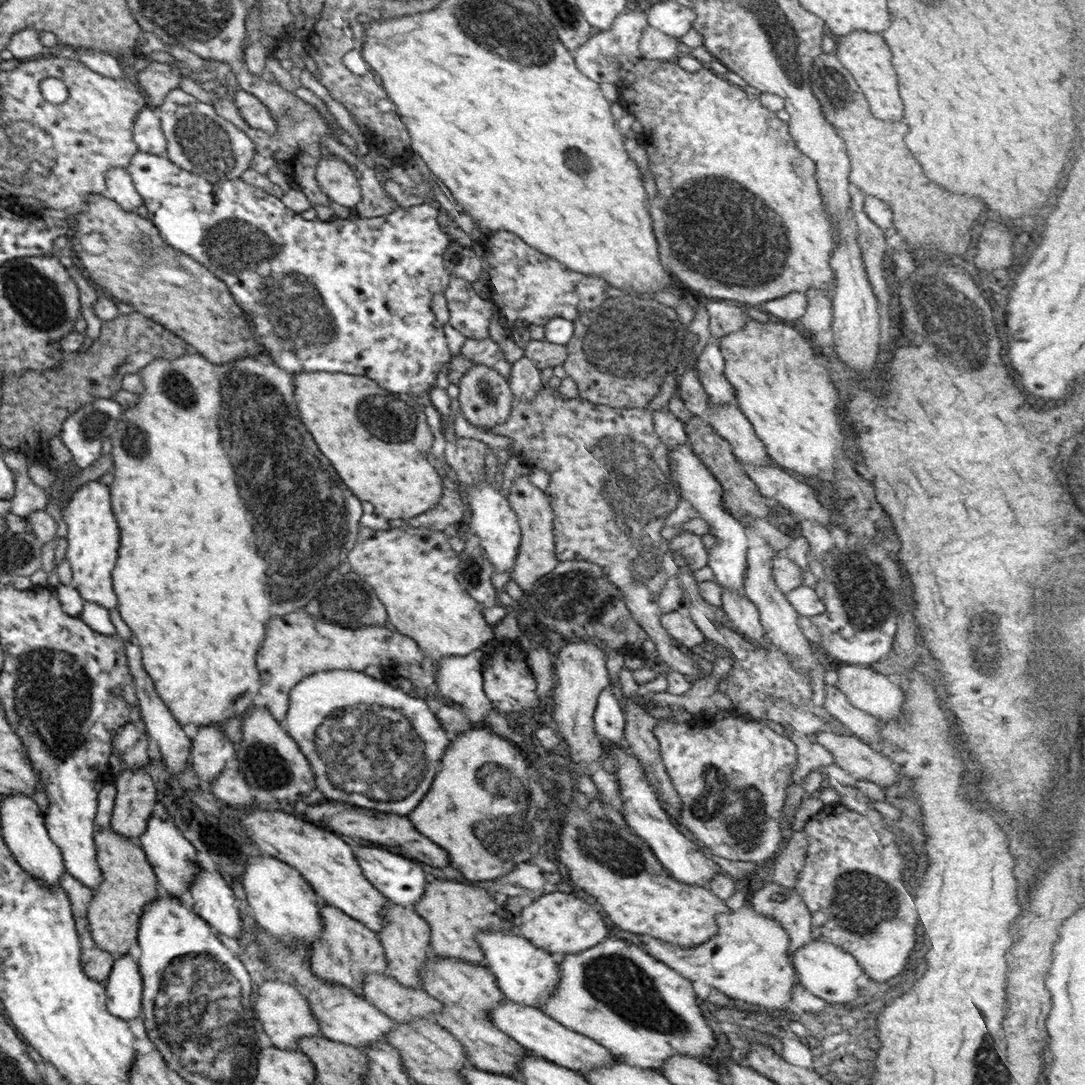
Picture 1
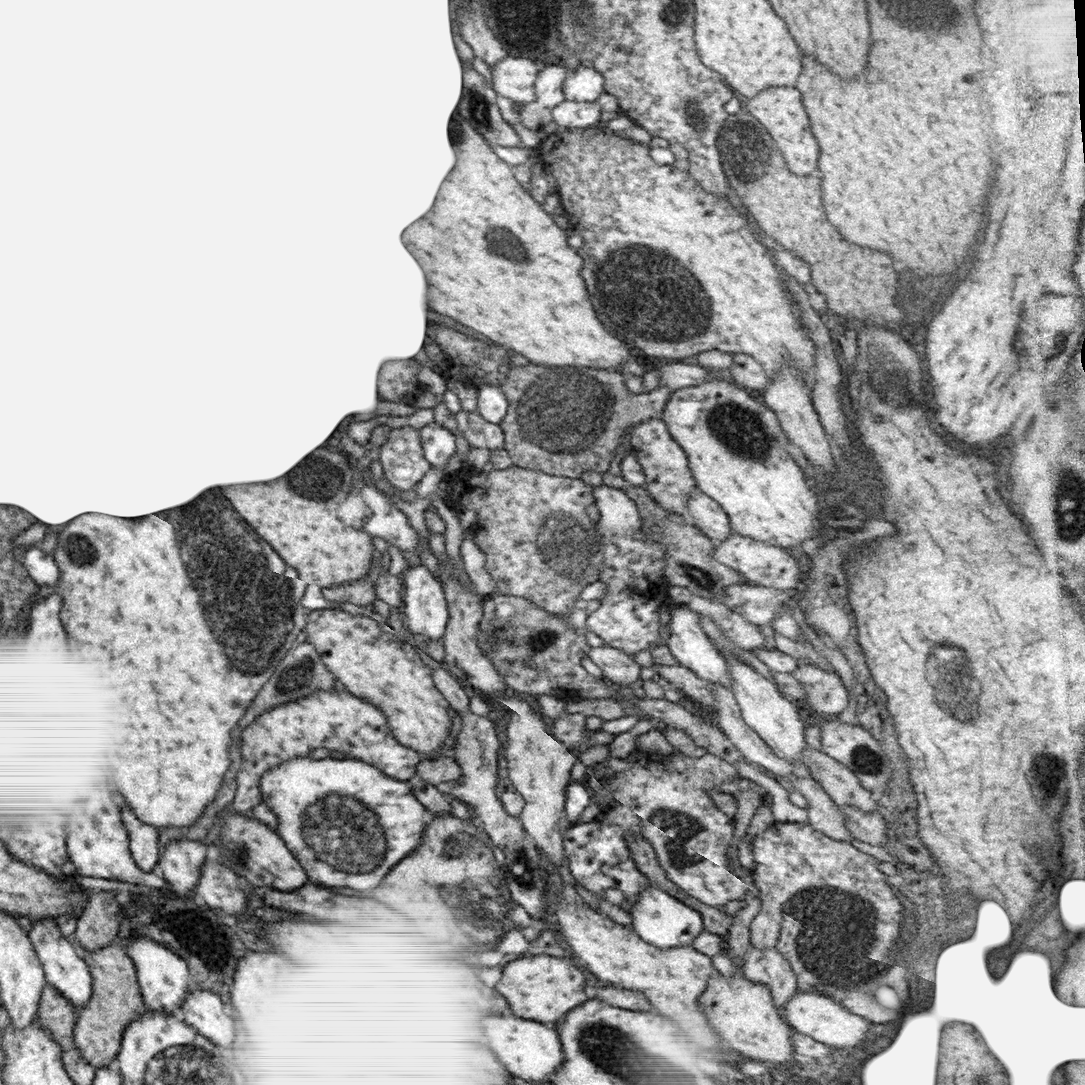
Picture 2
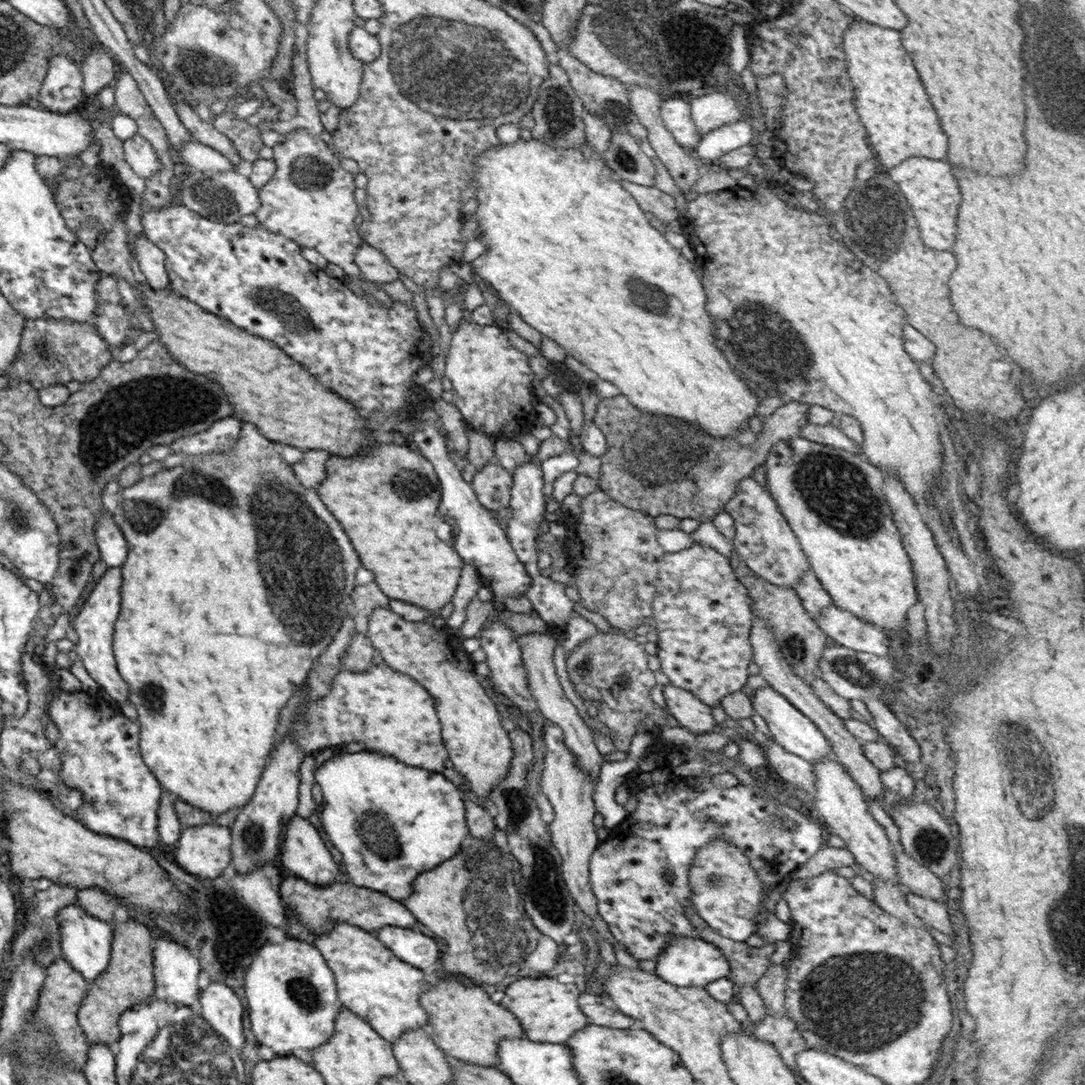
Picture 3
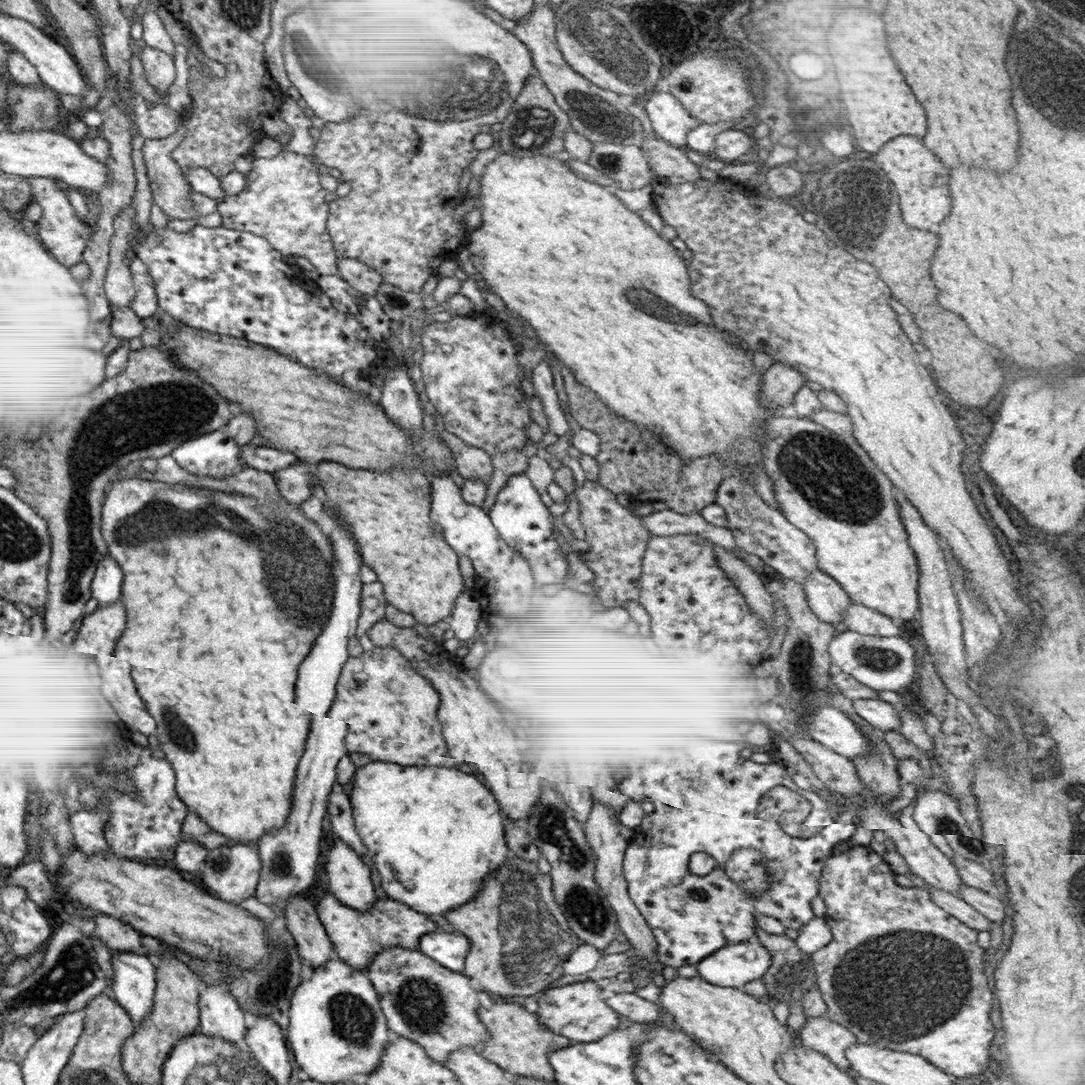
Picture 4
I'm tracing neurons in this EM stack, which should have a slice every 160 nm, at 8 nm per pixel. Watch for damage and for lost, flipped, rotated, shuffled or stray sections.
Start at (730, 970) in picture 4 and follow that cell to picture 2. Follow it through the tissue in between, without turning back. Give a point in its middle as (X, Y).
(658, 919)

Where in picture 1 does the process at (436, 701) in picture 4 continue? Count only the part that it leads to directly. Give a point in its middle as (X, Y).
(297, 646)

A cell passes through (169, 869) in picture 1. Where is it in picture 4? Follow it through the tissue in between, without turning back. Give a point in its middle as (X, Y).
(221, 1016)

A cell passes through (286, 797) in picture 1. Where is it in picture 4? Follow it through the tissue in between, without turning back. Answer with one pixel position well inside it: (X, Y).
(350, 880)

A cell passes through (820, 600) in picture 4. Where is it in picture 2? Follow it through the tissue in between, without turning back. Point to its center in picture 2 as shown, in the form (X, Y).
(706, 514)

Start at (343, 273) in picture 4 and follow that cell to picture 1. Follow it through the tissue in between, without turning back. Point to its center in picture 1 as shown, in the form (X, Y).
(336, 177)

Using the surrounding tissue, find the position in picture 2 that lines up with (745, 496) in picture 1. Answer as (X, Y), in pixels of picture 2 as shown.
(682, 553)

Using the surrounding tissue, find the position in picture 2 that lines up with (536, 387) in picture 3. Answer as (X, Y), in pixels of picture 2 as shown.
(436, 367)

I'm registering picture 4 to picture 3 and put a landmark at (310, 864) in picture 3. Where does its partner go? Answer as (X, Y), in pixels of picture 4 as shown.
(337, 872)

